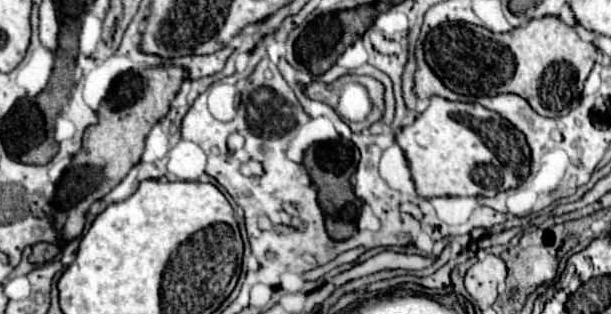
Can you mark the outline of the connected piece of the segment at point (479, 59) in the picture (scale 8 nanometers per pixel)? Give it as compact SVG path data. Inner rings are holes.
M559 17L531 19L525 27L509 33L491 33L471 23L443 23L435 27L425 39L425 61L443 85L465 97L493 97L499 93L513 93L523 97L541 117L567 115L581 97L583 83L595 63L595 45L585 43L573 27L565 25Z

